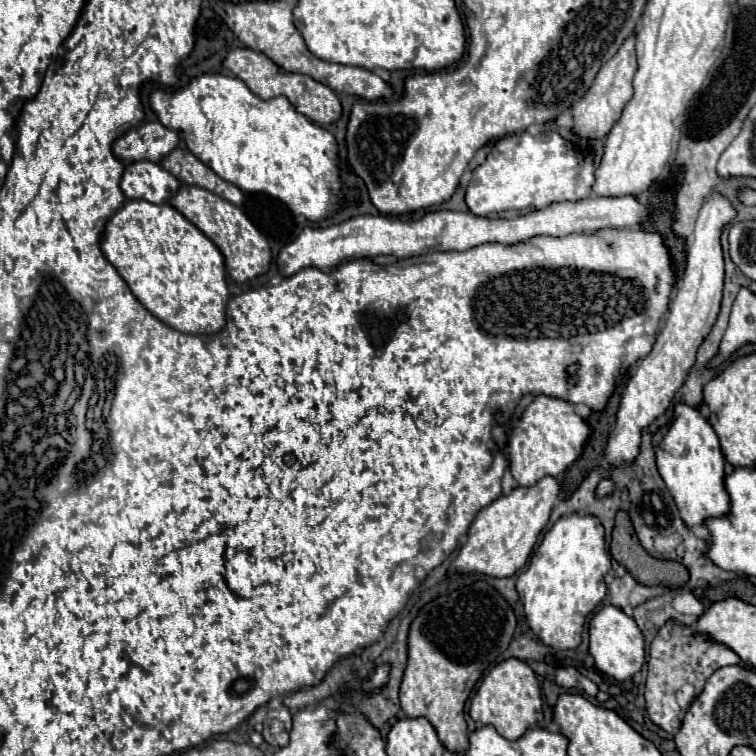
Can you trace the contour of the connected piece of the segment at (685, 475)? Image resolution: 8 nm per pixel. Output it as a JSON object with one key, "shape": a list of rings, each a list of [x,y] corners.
{"shape":[[[678,402],[668,428],[653,435],[652,446],[658,472],[670,494],[674,494],[674,502],[686,526],[702,524],[710,516],[728,514],[730,498],[724,488],[724,456],[720,452],[718,436],[696,408]]]}

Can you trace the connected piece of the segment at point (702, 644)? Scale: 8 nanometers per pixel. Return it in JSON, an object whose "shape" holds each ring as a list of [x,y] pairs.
{"shape":[[[668,622],[662,626],[652,640],[650,660],[648,660],[648,680],[646,680],[646,710],[654,724],[664,728],[668,734],[676,734],[690,702],[702,692],[706,680],[718,668],[728,664],[740,664],[738,654],[726,646],[718,646],[702,636],[692,636],[692,632],[678,622]]]}

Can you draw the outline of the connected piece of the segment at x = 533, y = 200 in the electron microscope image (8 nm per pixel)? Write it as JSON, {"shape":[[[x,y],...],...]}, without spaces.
{"shape":[[[548,132],[548,134],[540,134],[540,136],[530,136],[530,134],[508,136],[508,138],[498,140],[486,154],[484,164],[480,164],[474,170],[472,180],[466,188],[466,206],[474,216],[488,216],[488,218],[518,216],[518,214],[546,208],[552,202],[564,202],[564,200],[576,202],[576,200],[588,198],[592,194],[592,190],[590,190],[592,184],[594,184],[592,160],[584,152],[580,152],[572,144],[568,144],[556,132]]]}

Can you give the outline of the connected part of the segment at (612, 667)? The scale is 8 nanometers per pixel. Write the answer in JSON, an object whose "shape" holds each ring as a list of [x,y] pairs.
{"shape":[[[602,606],[590,620],[588,624],[588,634],[590,634],[590,656],[594,658],[594,664],[600,672],[604,672],[610,678],[616,680],[626,680],[634,676],[642,664],[644,664],[644,636],[640,628],[636,626],[634,618],[626,616],[620,608],[616,606]]]}

